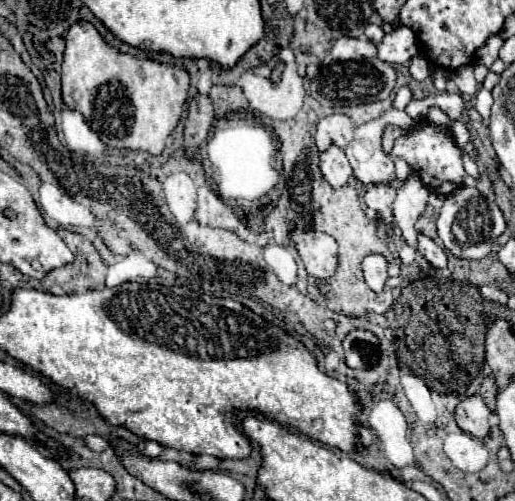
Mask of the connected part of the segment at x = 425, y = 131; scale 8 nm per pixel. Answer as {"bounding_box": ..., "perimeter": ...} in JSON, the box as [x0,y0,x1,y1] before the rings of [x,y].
{"bounding_box":[391,119,477,197],"perimeter":[[[419,119],[415,123],[413,129],[409,129],[405,135],[401,135],[391,153],[391,157],[401,157],[407,161],[407,165],[419,175],[419,179],[423,181],[423,185],[441,195],[447,197],[451,193],[455,193],[461,185],[463,185],[463,177],[465,177],[465,169],[463,169],[463,155],[469,155],[473,161],[477,159],[477,151],[475,145],[469,141],[465,147],[459,147],[451,135],[451,131],[443,125],[433,125],[427,119]]]}

